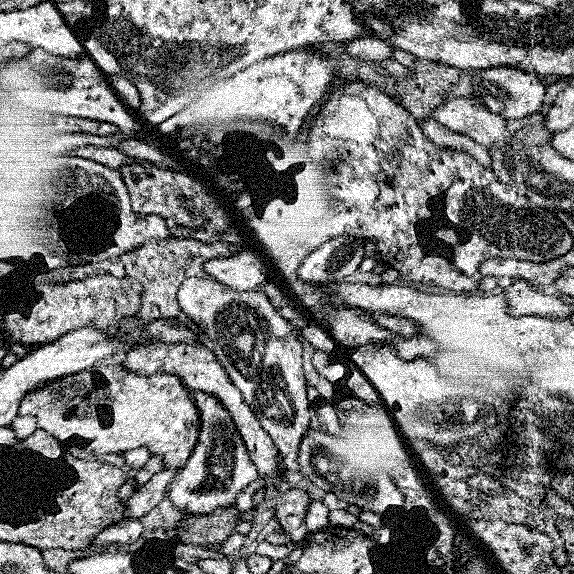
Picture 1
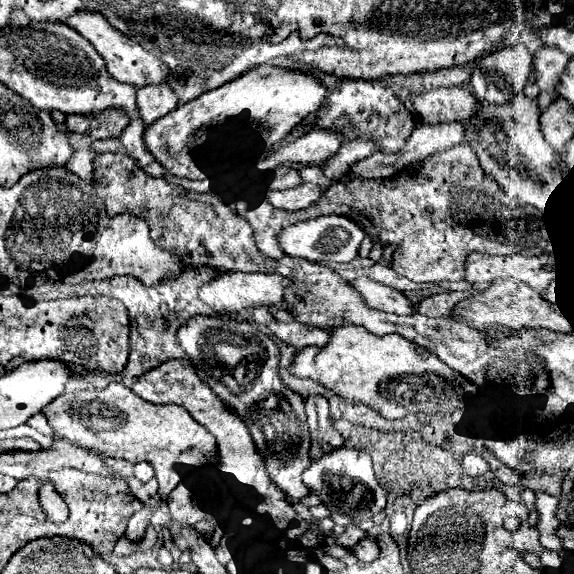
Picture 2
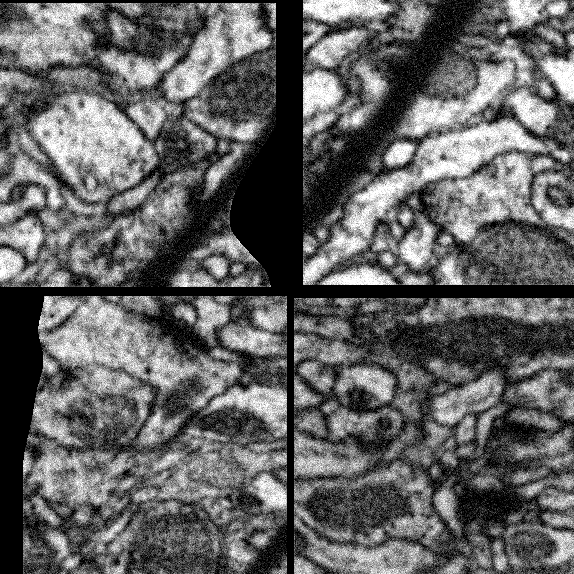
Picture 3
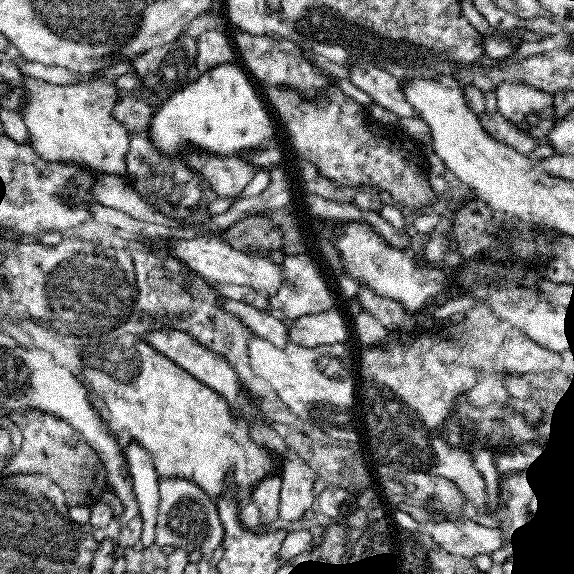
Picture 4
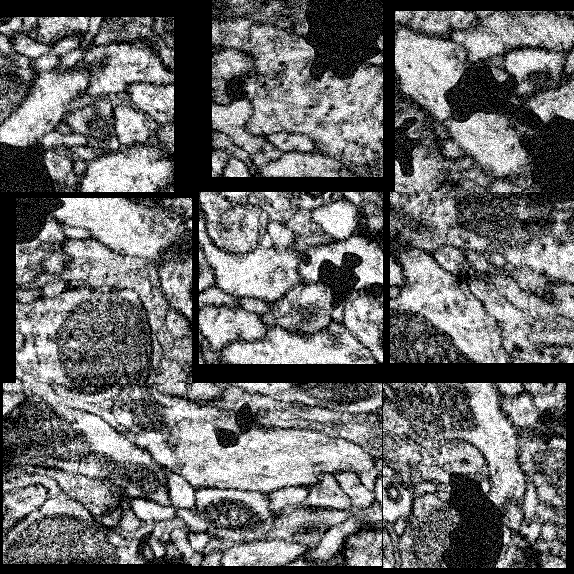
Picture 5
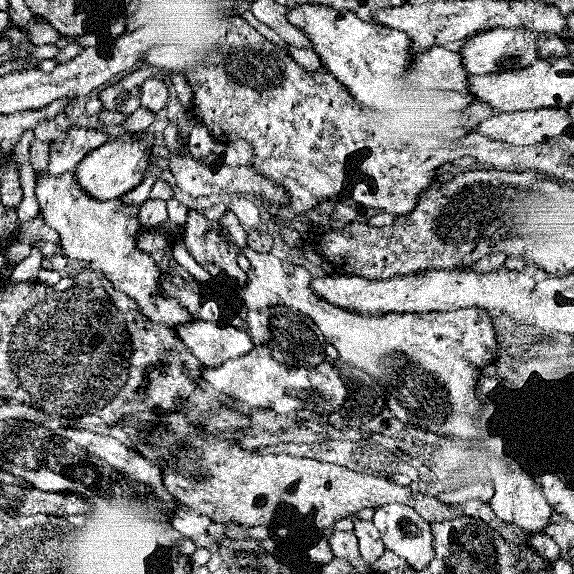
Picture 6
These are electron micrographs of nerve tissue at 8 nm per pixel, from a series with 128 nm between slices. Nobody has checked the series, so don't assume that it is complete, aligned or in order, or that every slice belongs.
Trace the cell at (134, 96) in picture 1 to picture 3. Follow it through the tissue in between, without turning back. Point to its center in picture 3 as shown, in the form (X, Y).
(233, 29)

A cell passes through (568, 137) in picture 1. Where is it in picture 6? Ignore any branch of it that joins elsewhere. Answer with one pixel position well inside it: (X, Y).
(523, 128)

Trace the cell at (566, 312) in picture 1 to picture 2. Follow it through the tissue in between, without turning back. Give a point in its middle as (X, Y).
(513, 304)

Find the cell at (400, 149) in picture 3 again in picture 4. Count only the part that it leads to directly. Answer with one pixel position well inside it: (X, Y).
(145, 485)

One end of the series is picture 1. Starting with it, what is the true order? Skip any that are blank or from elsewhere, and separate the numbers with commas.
1, 2, 3, 4, 5, 6

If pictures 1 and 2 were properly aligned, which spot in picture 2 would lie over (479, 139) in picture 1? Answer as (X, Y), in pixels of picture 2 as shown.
(472, 129)

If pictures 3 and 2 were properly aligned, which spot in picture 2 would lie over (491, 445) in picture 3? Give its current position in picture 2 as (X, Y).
(376, 140)

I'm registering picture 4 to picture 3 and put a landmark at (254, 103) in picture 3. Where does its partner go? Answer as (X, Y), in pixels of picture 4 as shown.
(96, 31)

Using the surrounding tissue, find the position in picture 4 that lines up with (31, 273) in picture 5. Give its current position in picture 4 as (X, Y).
(22, 219)

